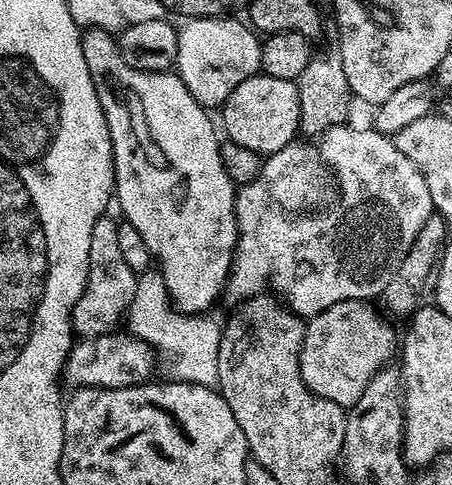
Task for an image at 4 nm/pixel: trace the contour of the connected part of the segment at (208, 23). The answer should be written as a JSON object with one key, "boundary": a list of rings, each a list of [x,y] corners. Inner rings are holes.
{"boundary":[[[234,16],[191,18],[186,24],[191,27],[181,27],[178,30],[176,73],[201,106],[221,107],[237,86],[259,73],[262,42],[259,35],[245,21],[242,22],[237,22]]]}

